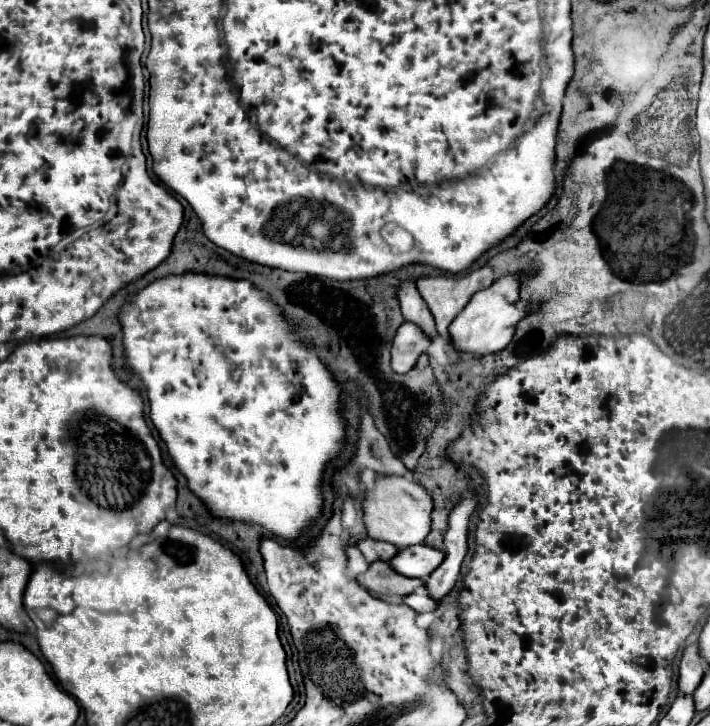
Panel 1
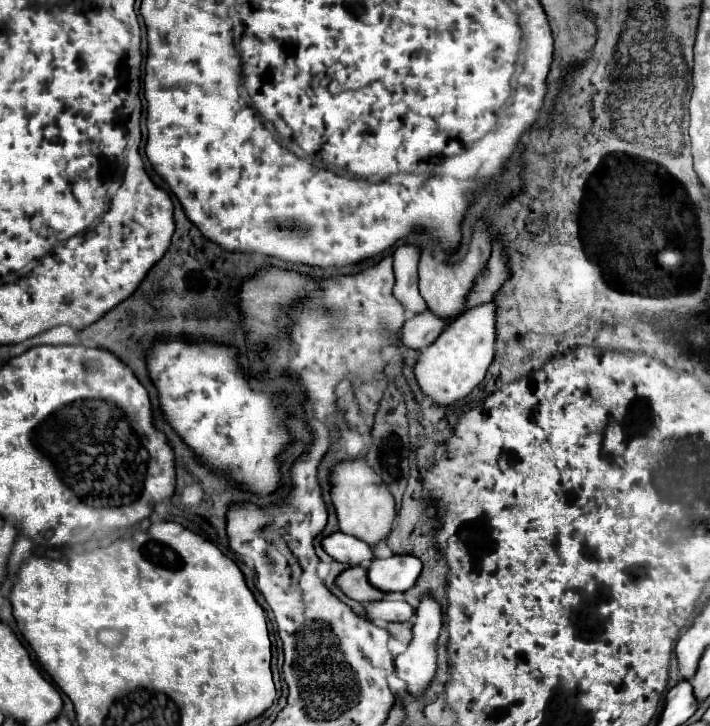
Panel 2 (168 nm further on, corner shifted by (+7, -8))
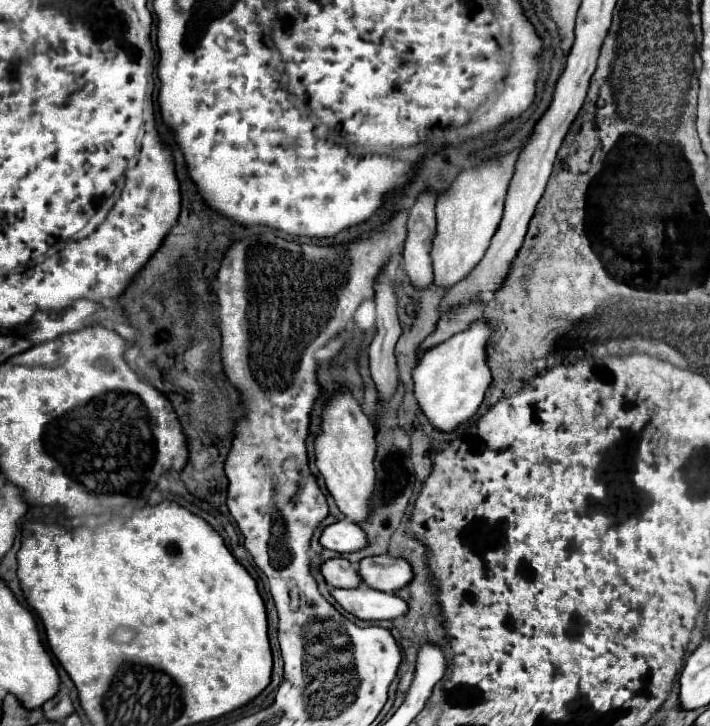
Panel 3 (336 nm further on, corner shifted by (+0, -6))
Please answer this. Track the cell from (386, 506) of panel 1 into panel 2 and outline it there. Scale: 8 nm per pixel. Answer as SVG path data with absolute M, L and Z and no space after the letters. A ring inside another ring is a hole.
M364 458L338 462L330 468L330 498L334 504L334 510L338 514L338 526L342 532L356 536L364 540L366 544L374 546L378 542L384 542L392 530L392 522L396 518L394 498L390 492L386 492L386 486L382 484L382 478L374 474L374 470L366 464Z

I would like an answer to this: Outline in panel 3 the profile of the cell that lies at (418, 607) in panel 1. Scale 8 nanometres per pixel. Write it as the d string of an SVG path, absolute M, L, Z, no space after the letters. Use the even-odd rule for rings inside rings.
M359 586L355 590L335 588L331 594L345 612L355 614L359 620L395 620L409 610L397 594L379 592L369 586Z

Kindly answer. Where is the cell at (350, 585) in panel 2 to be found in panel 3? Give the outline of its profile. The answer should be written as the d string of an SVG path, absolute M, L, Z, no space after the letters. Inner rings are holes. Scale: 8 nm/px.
M345 558L327 560L321 566L321 574L325 576L327 584L331 584L333 588L355 588L357 584L361 584L361 576L357 574L357 568Z

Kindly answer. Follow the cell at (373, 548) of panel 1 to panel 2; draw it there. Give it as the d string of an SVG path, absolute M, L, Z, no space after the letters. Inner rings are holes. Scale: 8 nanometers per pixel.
M334 532L322 540L322 548L328 556L332 556L336 562L344 562L350 566L358 566L362 562L370 562L374 558L372 548L344 532Z

